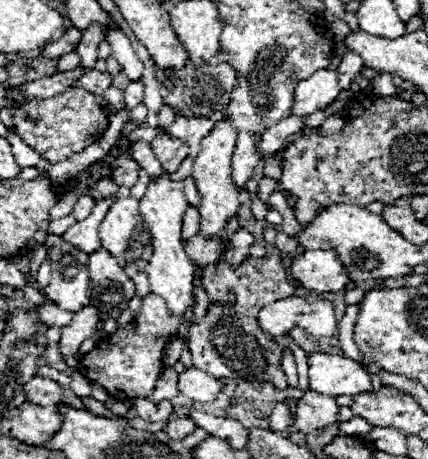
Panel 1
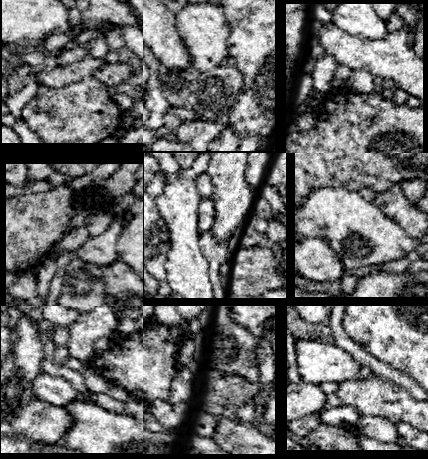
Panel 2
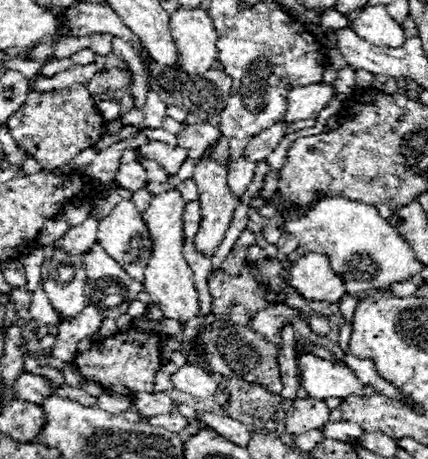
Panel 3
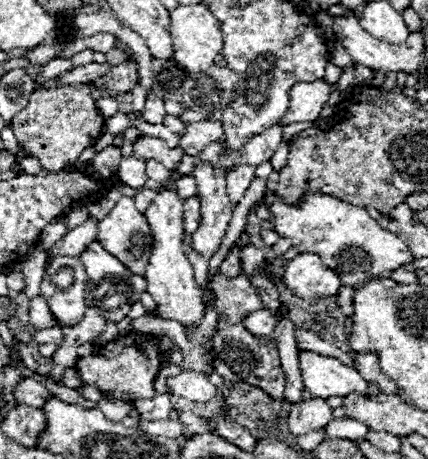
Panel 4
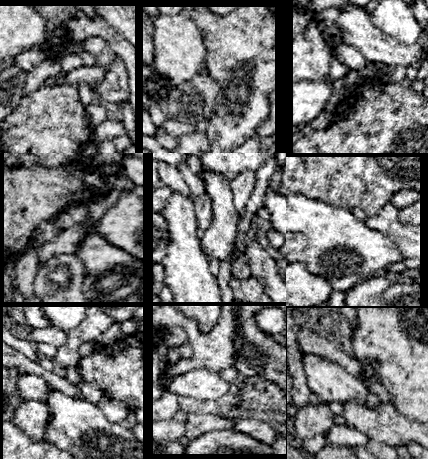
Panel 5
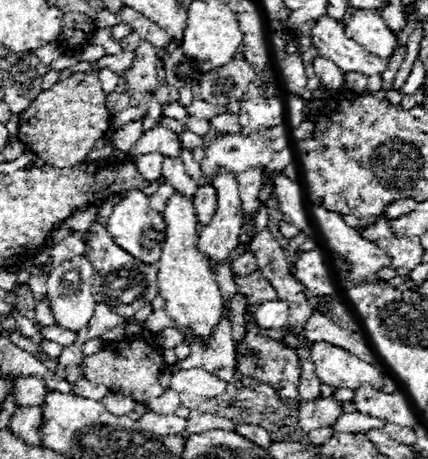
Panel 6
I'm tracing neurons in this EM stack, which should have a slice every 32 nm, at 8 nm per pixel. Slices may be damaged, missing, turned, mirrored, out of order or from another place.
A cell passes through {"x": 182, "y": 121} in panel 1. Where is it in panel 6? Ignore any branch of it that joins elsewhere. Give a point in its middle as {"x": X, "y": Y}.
{"x": 226, "y": 123}

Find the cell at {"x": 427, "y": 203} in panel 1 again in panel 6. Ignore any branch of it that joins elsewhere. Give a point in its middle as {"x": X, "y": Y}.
{"x": 400, "y": 207}

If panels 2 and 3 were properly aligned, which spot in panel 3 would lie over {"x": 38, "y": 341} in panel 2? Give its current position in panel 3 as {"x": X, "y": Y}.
{"x": 28, "y": 341}

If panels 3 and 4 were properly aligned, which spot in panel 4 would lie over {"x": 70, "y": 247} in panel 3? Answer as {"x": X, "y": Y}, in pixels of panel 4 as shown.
{"x": 71, "y": 248}

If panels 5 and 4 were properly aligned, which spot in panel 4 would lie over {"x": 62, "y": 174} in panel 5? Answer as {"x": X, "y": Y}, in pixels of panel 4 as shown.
{"x": 64, "y": 179}

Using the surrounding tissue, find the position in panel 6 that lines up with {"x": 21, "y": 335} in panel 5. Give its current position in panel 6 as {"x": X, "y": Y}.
{"x": 29, "y": 332}

